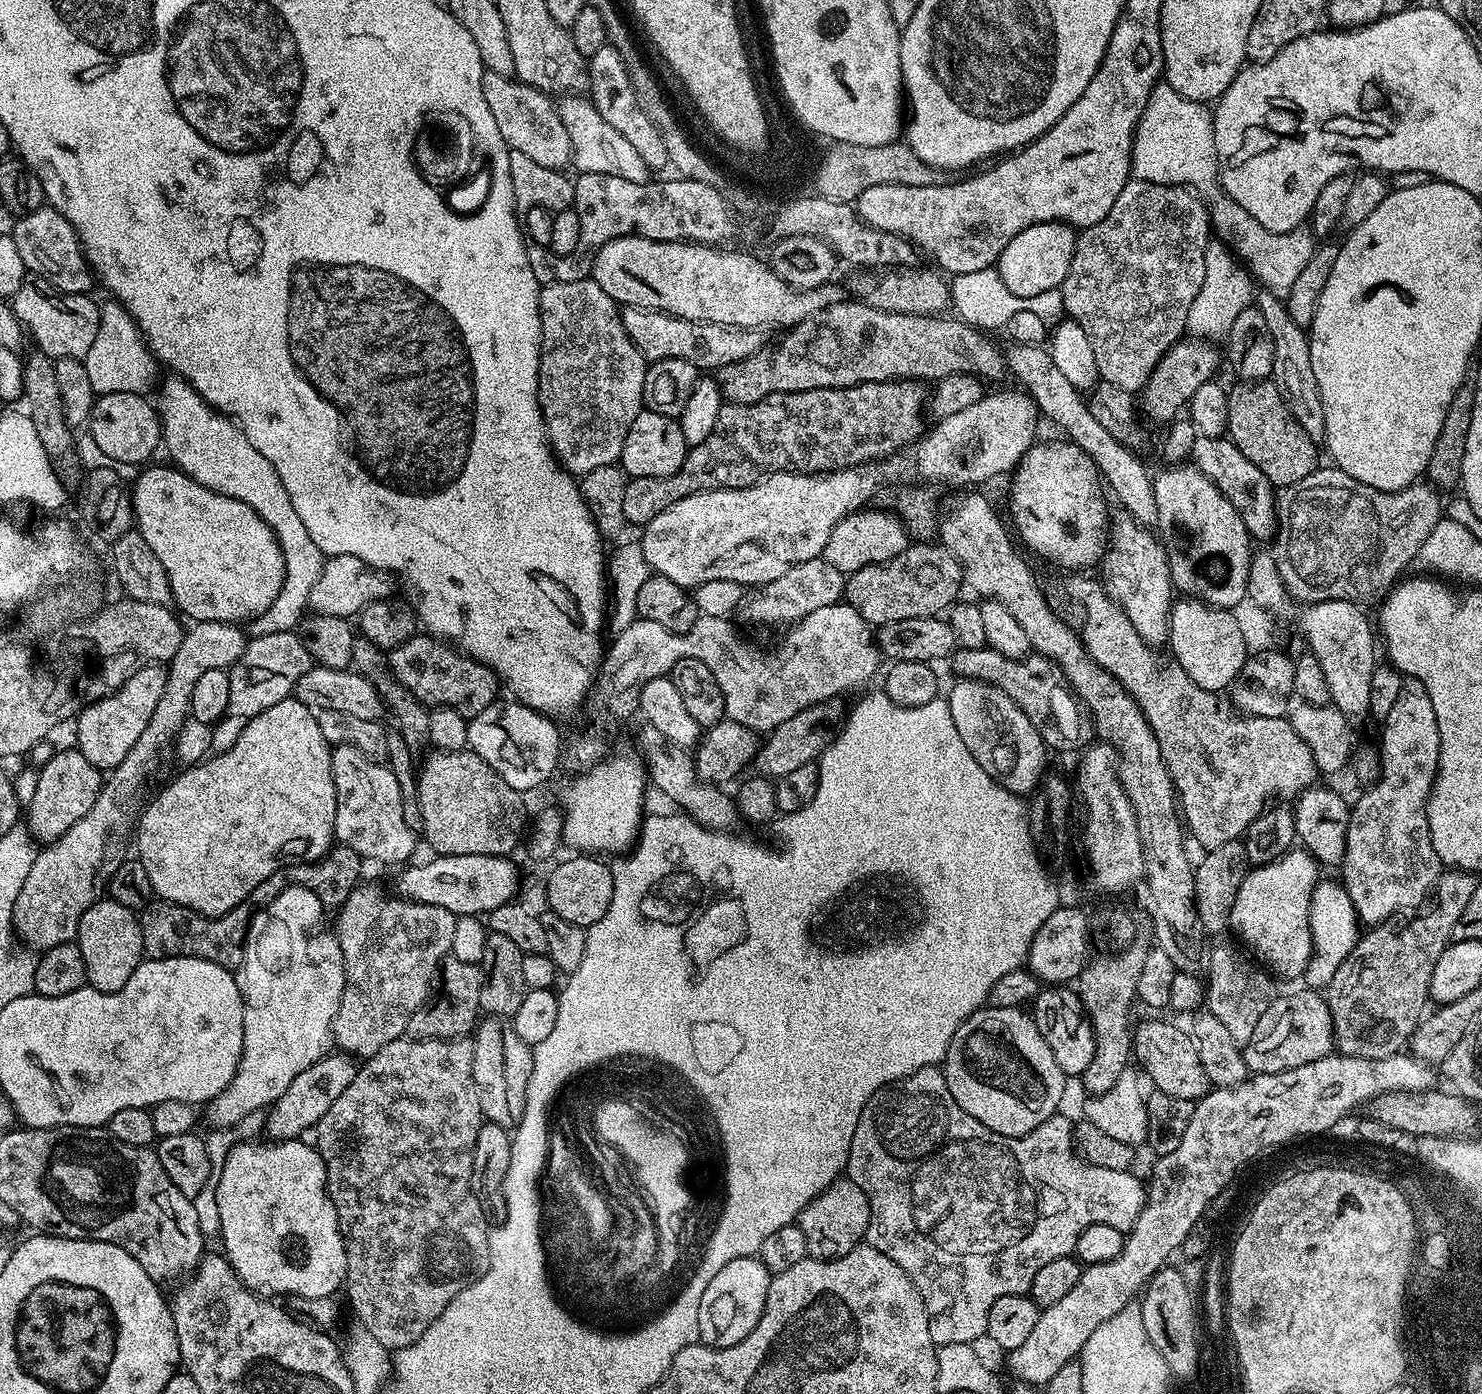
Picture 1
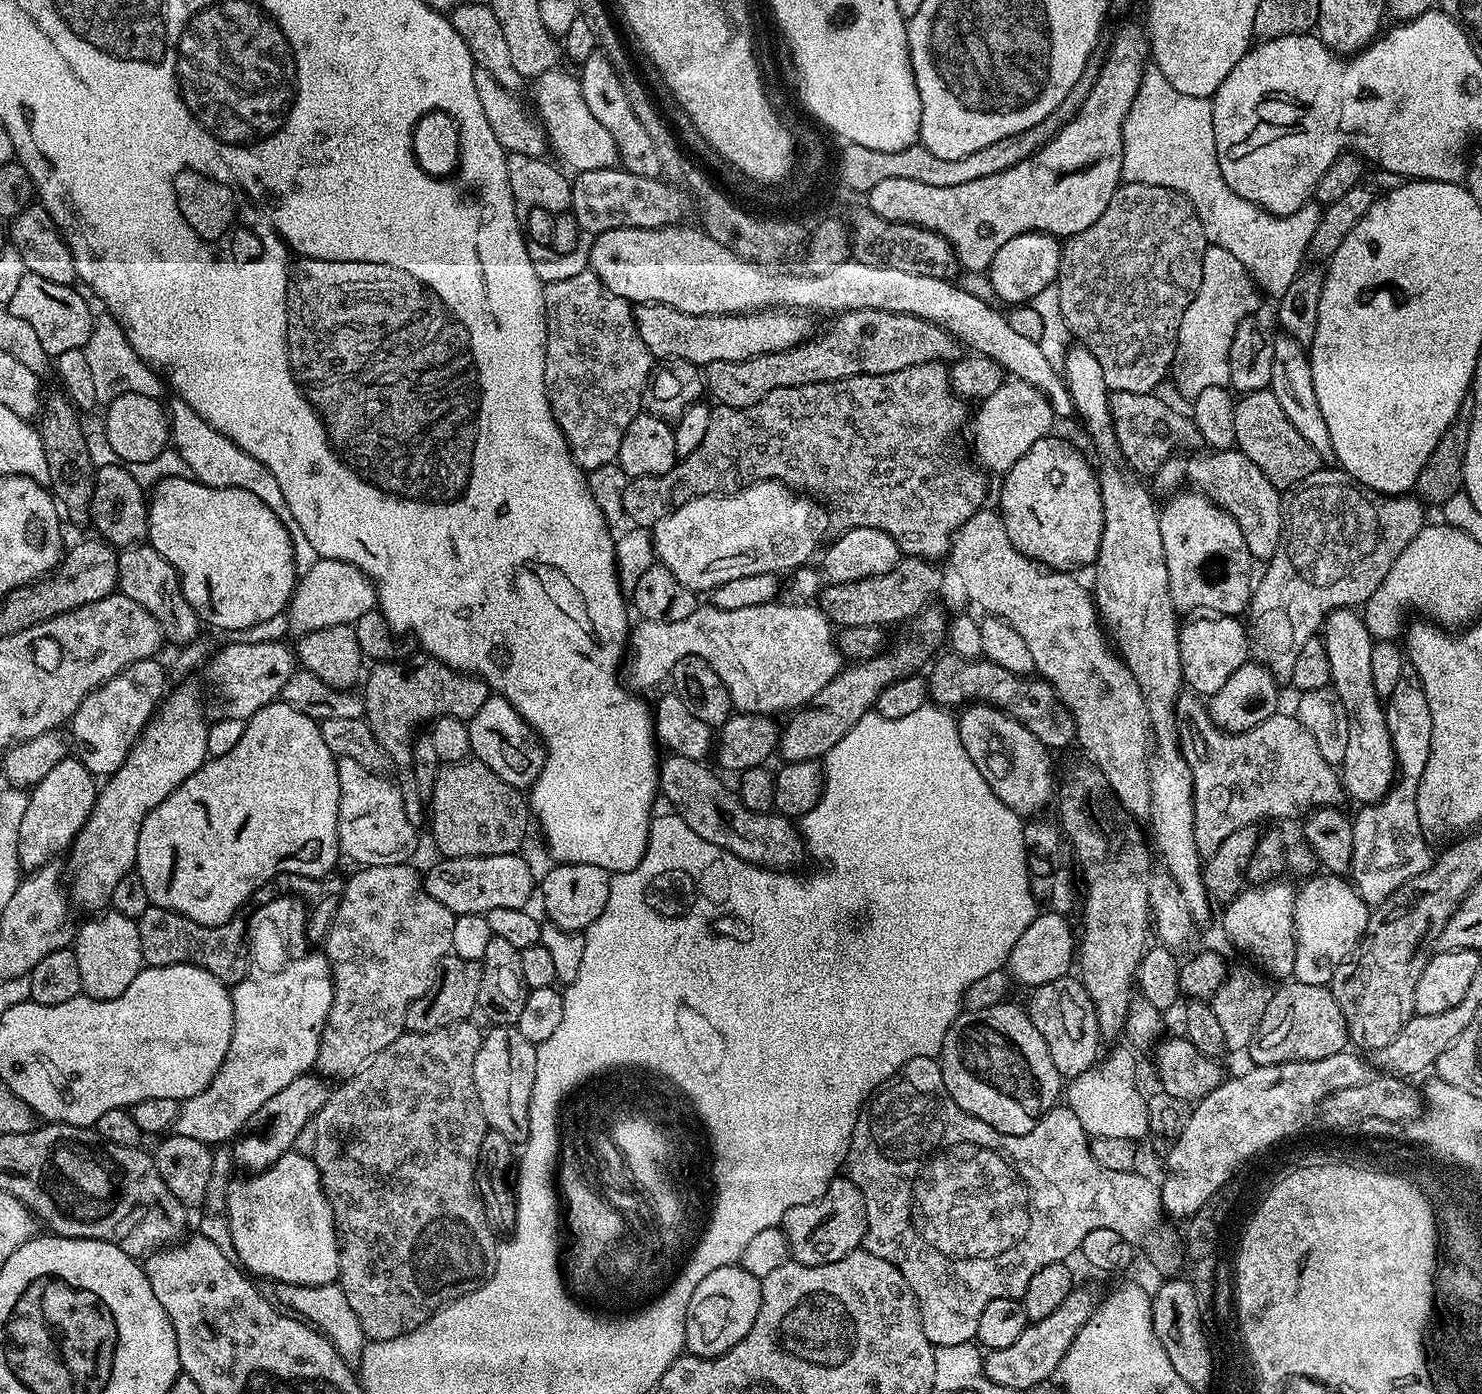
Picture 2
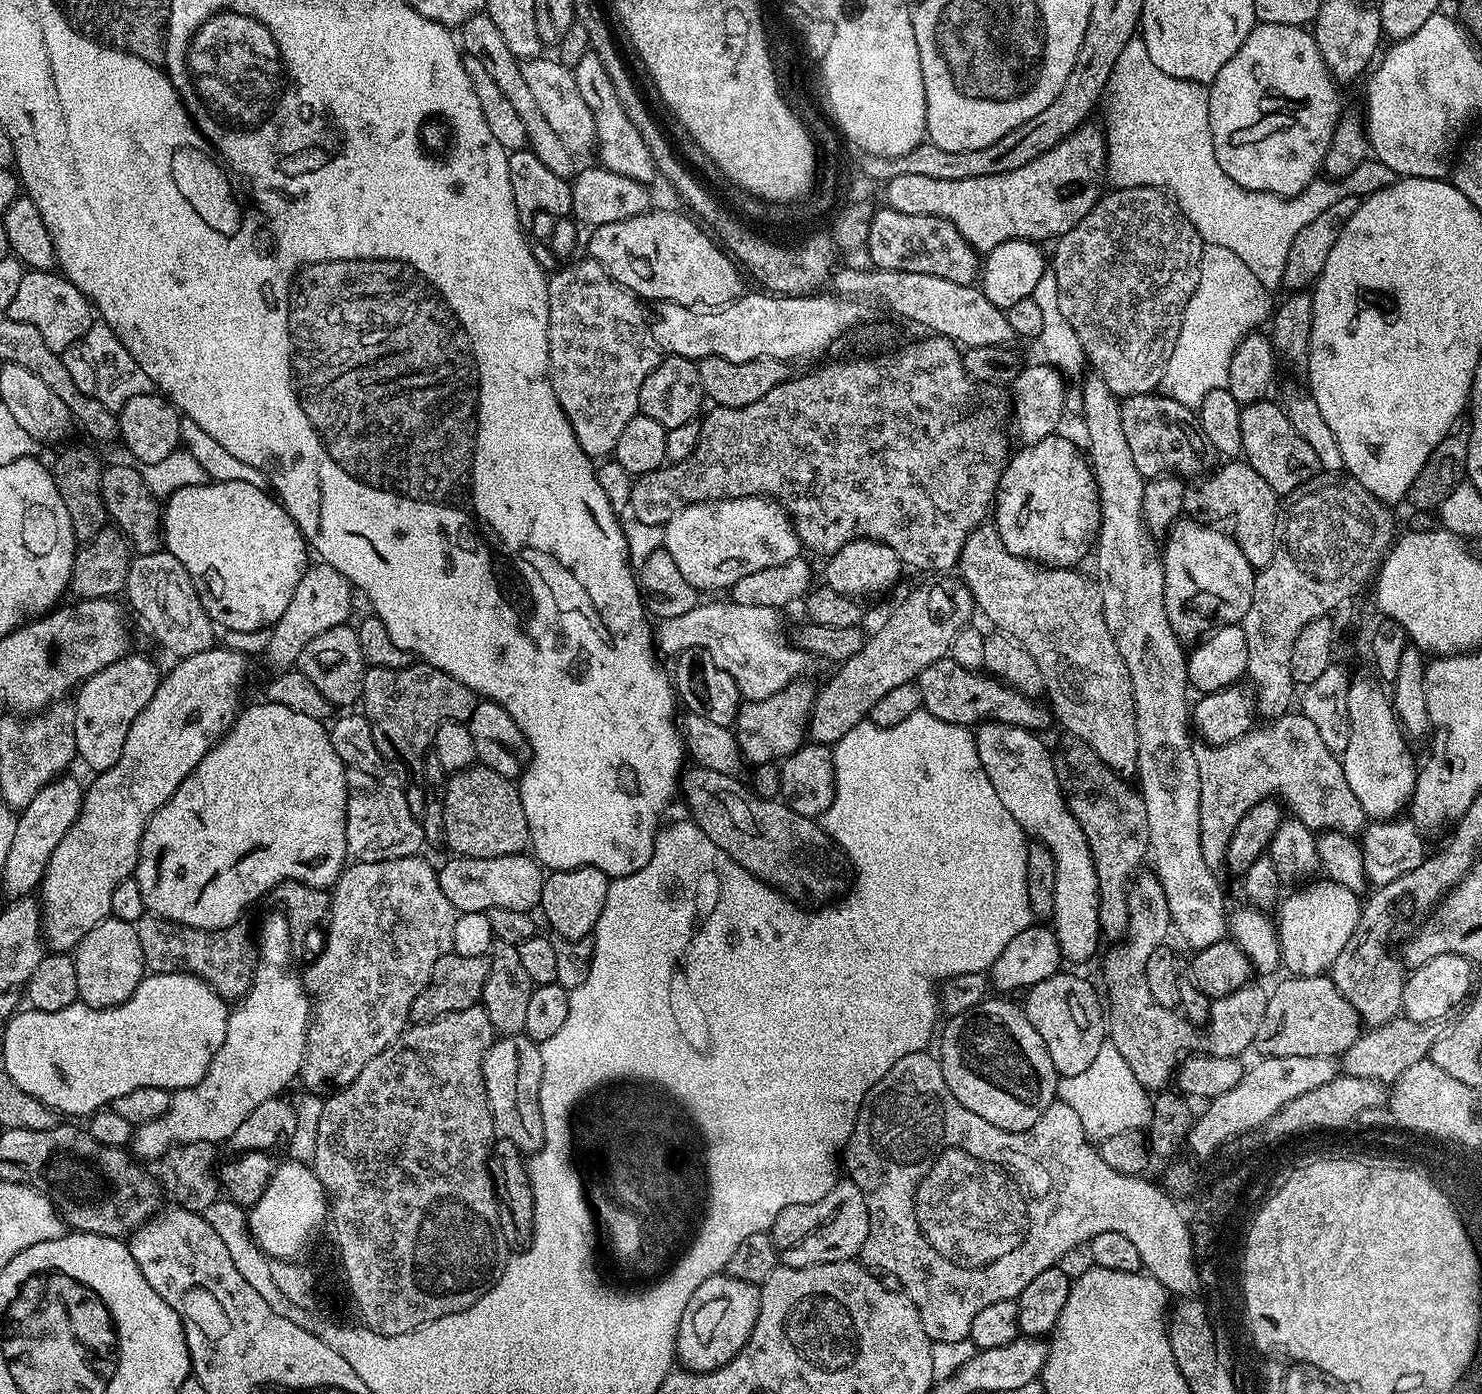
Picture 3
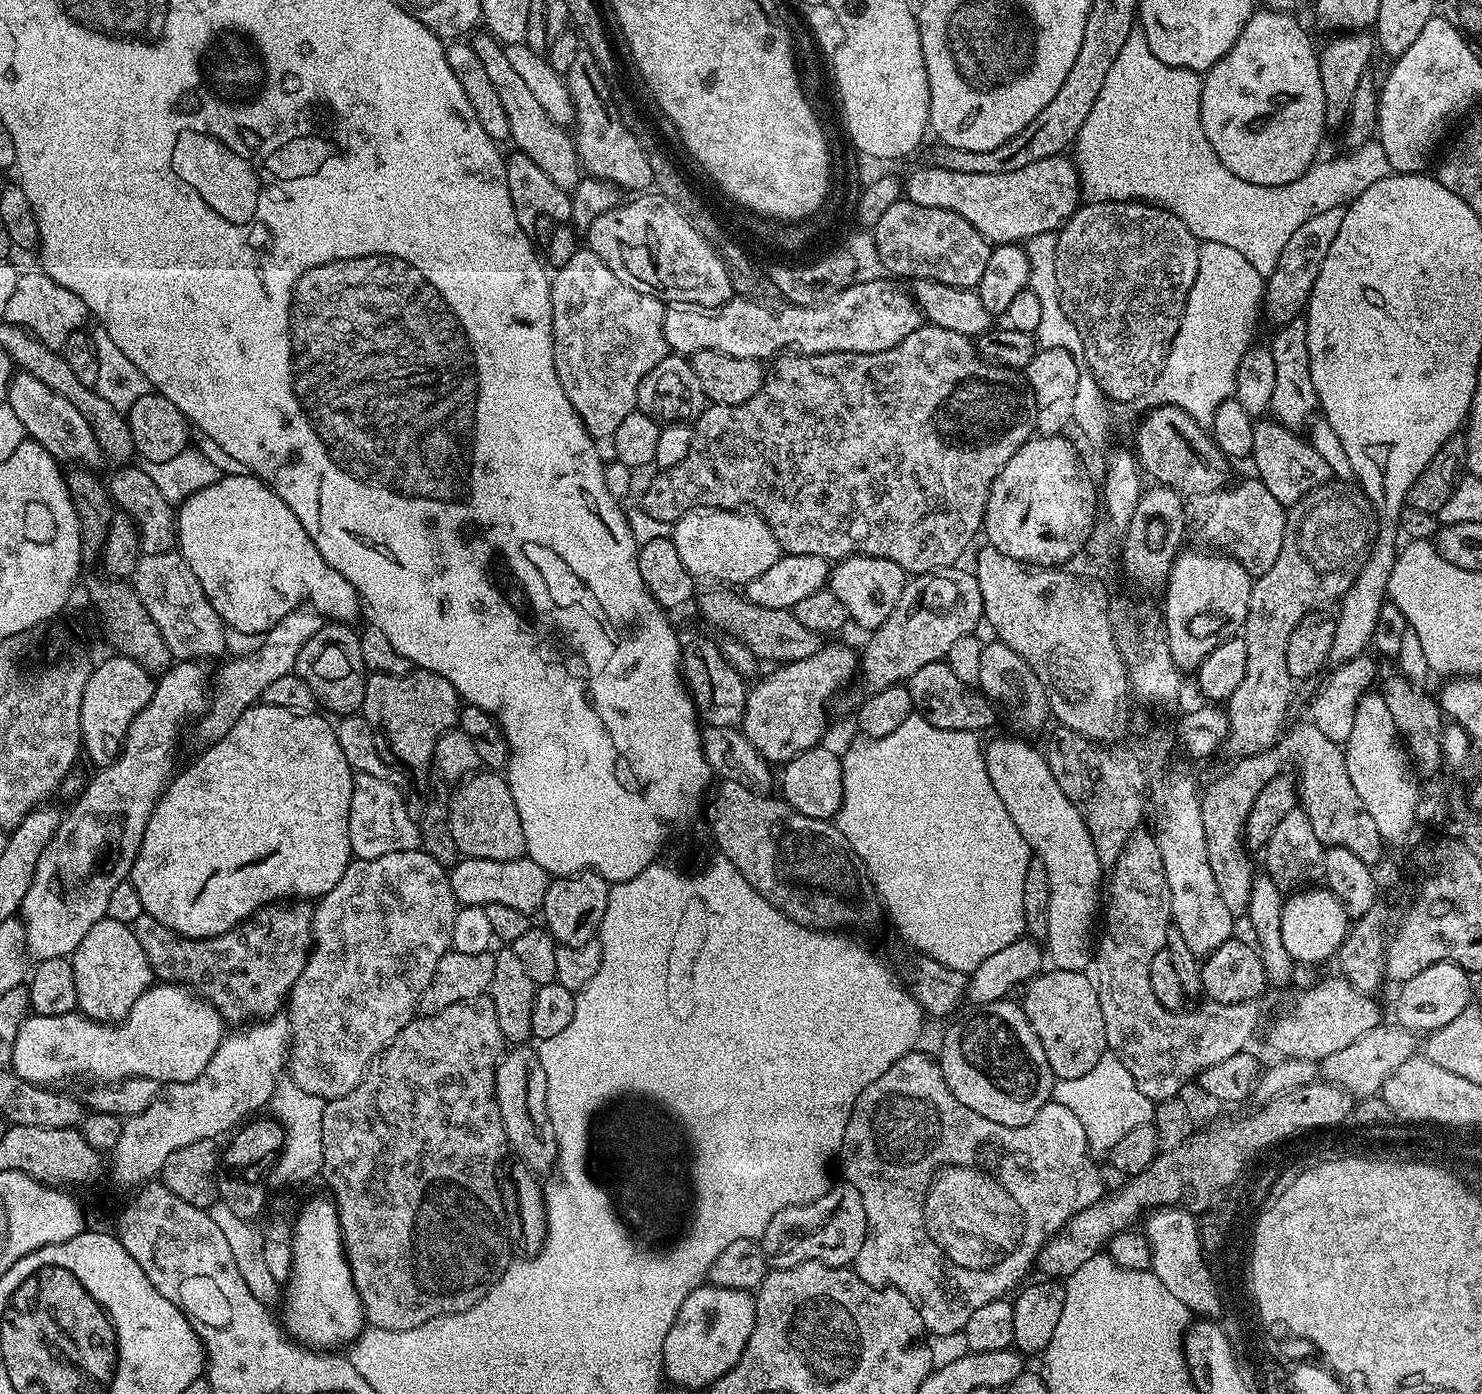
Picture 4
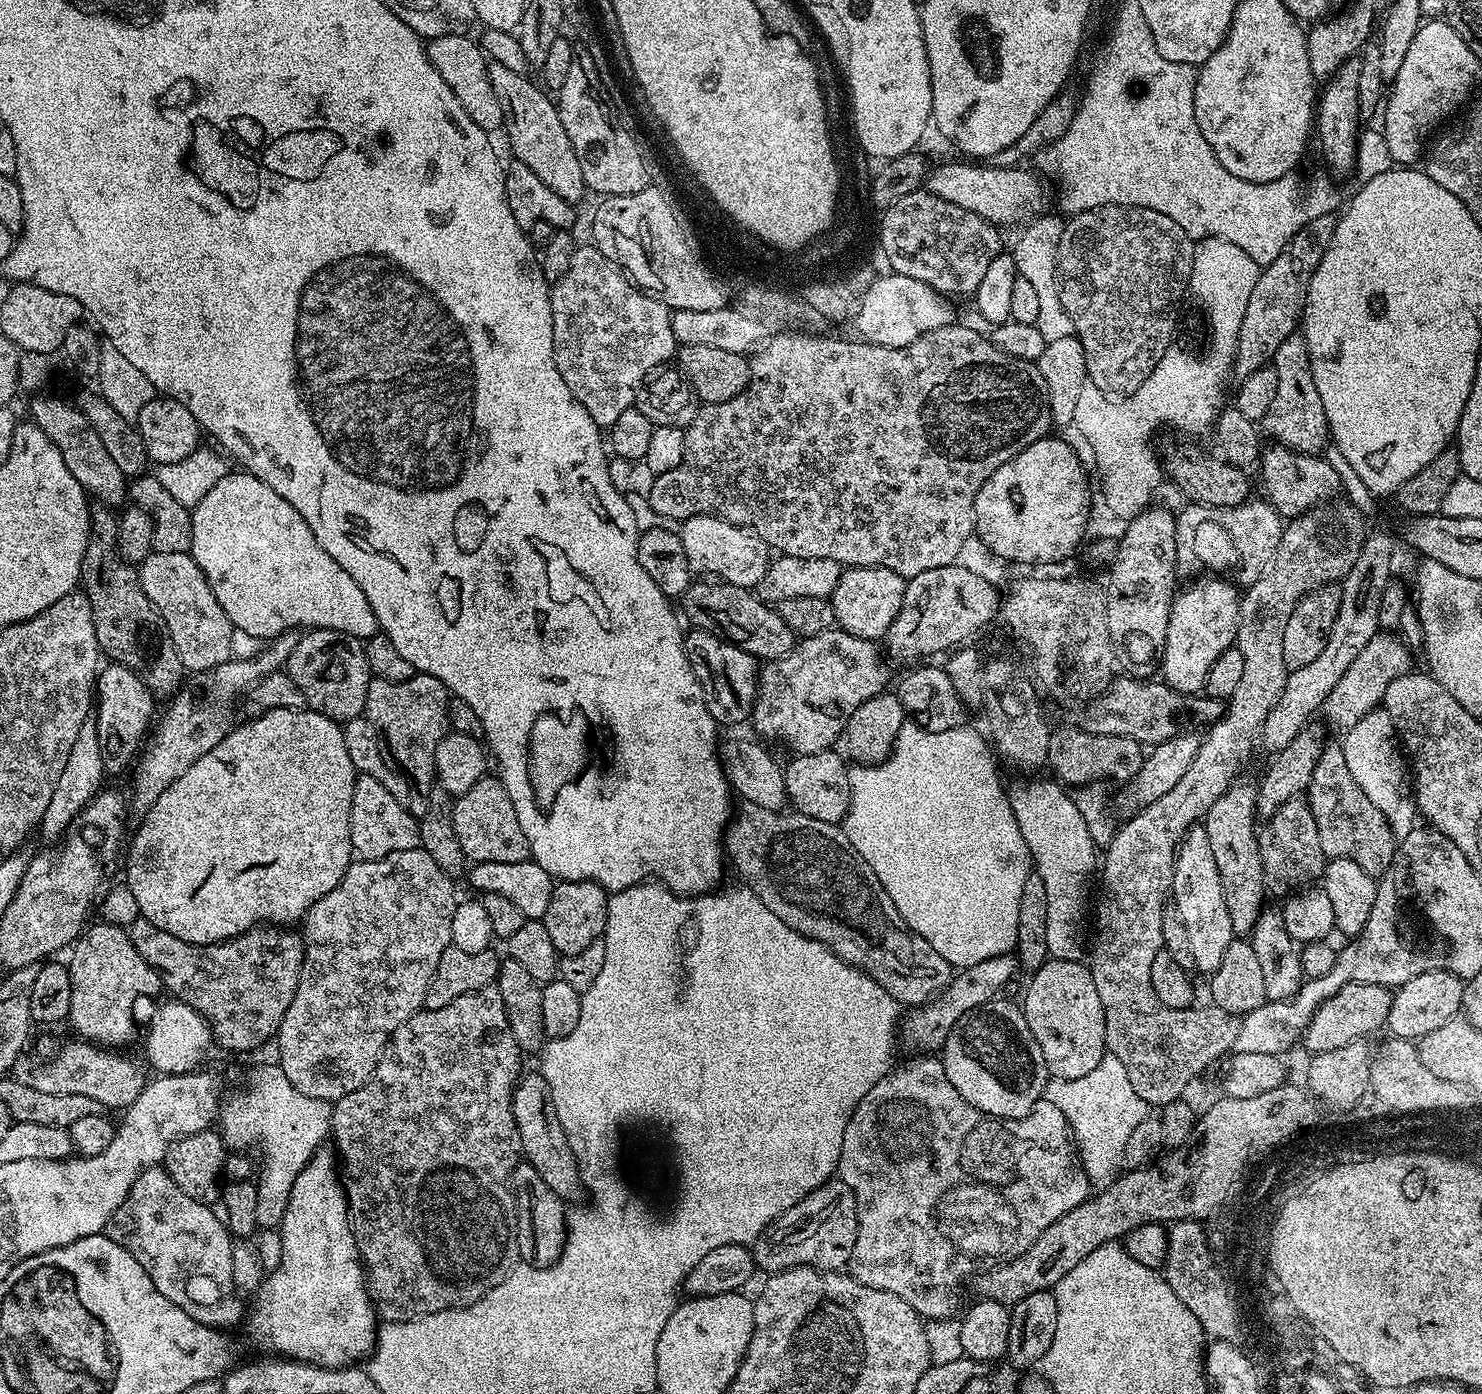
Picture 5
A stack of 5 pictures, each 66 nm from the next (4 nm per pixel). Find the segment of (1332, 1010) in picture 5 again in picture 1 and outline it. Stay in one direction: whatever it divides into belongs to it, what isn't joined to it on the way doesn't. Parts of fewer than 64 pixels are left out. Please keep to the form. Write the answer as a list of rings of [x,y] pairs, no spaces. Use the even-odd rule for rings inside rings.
[[[1303,990],[1289,996],[1277,995],[1272,1005],[1258,1018],[1254,1034],[1242,1045],[1242,1055],[1249,1073],[1278,1074],[1282,1070],[1294,1070],[1306,1066],[1306,1062],[1318,1062],[1318,1058],[1333,1051],[1332,1015],[1327,999],[1319,991]]]

